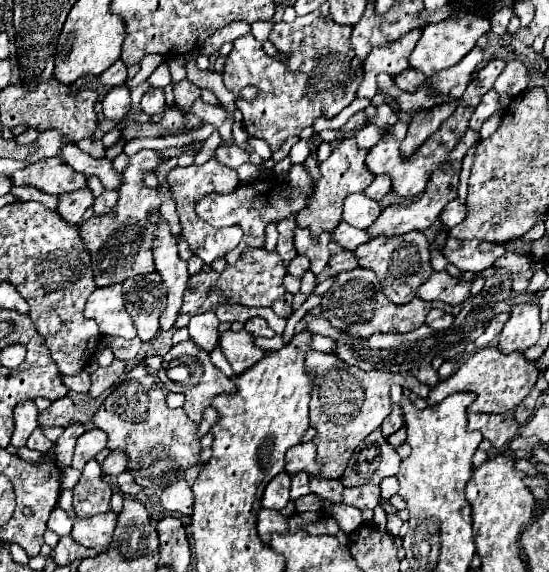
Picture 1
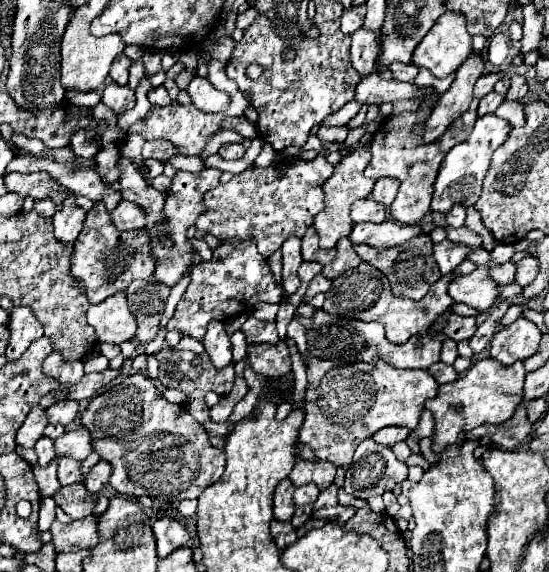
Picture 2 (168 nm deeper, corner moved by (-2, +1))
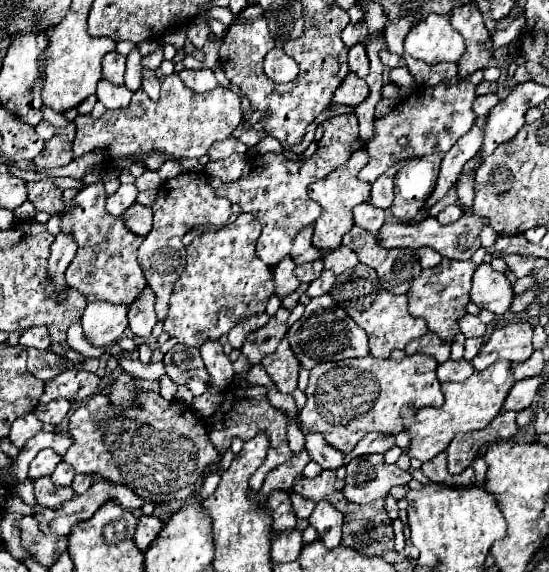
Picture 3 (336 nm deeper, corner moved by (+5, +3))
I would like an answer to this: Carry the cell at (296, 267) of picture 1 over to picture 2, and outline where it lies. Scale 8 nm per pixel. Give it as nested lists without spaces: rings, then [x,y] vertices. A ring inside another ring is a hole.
[[[303,262],[299,268],[299,278],[303,282],[311,282],[317,274],[321,274],[321,270],[323,270],[323,266],[319,262]]]

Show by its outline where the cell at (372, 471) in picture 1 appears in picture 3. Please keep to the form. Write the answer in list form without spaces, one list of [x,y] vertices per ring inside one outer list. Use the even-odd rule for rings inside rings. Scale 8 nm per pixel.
[[[368,454],[346,464],[342,494],[356,504],[372,504],[384,498],[392,486],[408,484],[410,480],[410,472],[400,470],[396,464],[386,464],[382,454]]]

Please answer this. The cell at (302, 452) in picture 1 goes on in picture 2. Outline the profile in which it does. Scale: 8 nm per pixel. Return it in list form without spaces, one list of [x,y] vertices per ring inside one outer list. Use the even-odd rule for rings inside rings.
[[[297,460],[297,464],[293,466],[293,472],[289,476],[289,480],[295,486],[303,486],[303,484],[317,484],[319,490],[325,490],[333,484],[335,478],[335,464],[331,462],[307,462],[307,460]]]

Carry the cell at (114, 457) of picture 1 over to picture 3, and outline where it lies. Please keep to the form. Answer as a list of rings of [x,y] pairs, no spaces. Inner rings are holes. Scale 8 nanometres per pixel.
[[[76,474],[72,488],[76,494],[84,494],[94,484],[94,474]]]

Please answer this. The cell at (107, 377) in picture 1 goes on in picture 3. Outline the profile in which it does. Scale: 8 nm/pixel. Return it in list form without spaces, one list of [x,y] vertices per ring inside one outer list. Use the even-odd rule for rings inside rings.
[[[64,370],[56,378],[46,380],[44,394],[40,402],[50,402],[56,398],[66,398],[70,402],[82,402],[92,396],[100,384],[100,376],[86,370]]]

